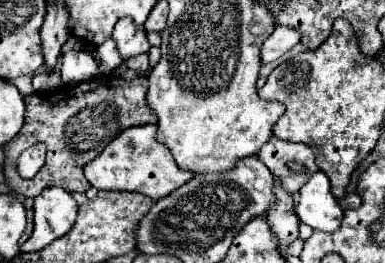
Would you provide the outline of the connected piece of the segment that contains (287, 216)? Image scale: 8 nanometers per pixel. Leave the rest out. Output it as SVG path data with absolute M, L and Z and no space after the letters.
M273 176L273 196L275 196L275 200L273 200L273 206L271 206L267 216L271 216L269 224L271 224L271 228L273 228L275 236L277 236L279 246L283 246L283 244L289 244L289 242L293 242L297 238L299 218L297 218L297 214L293 210L291 194L287 194L283 190L281 180L275 178L275 176Z

